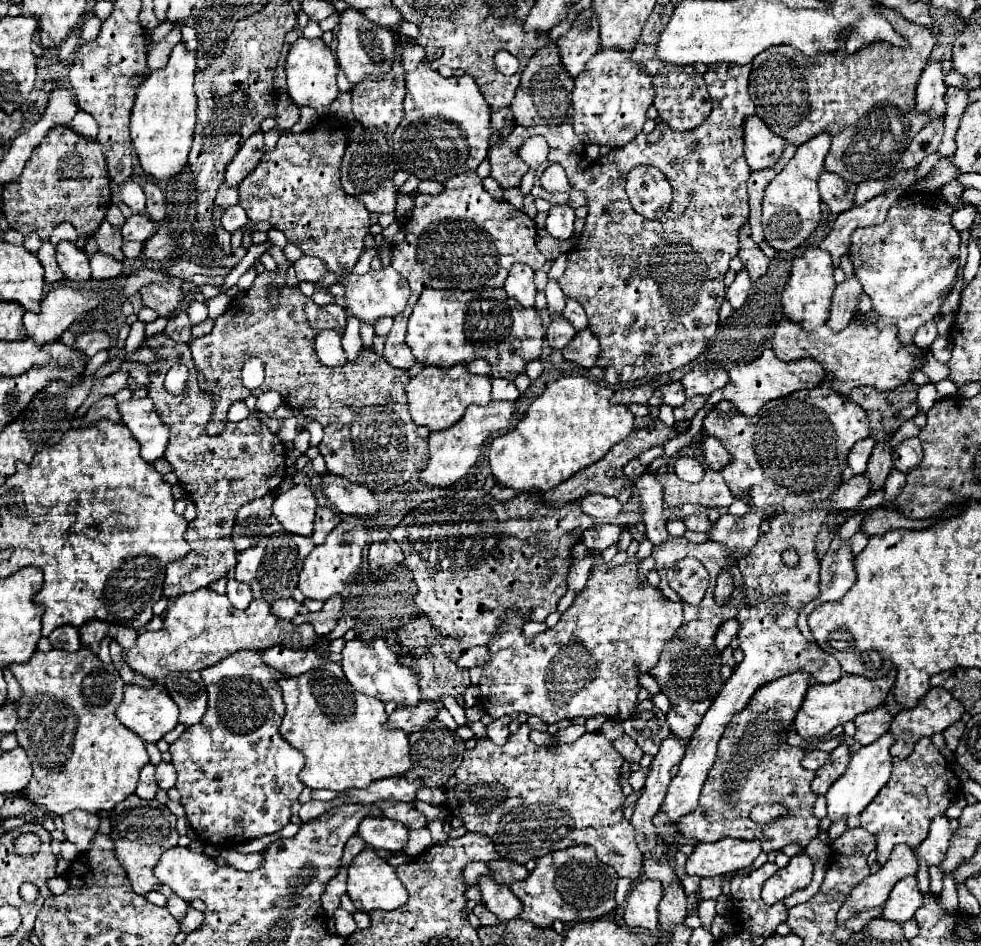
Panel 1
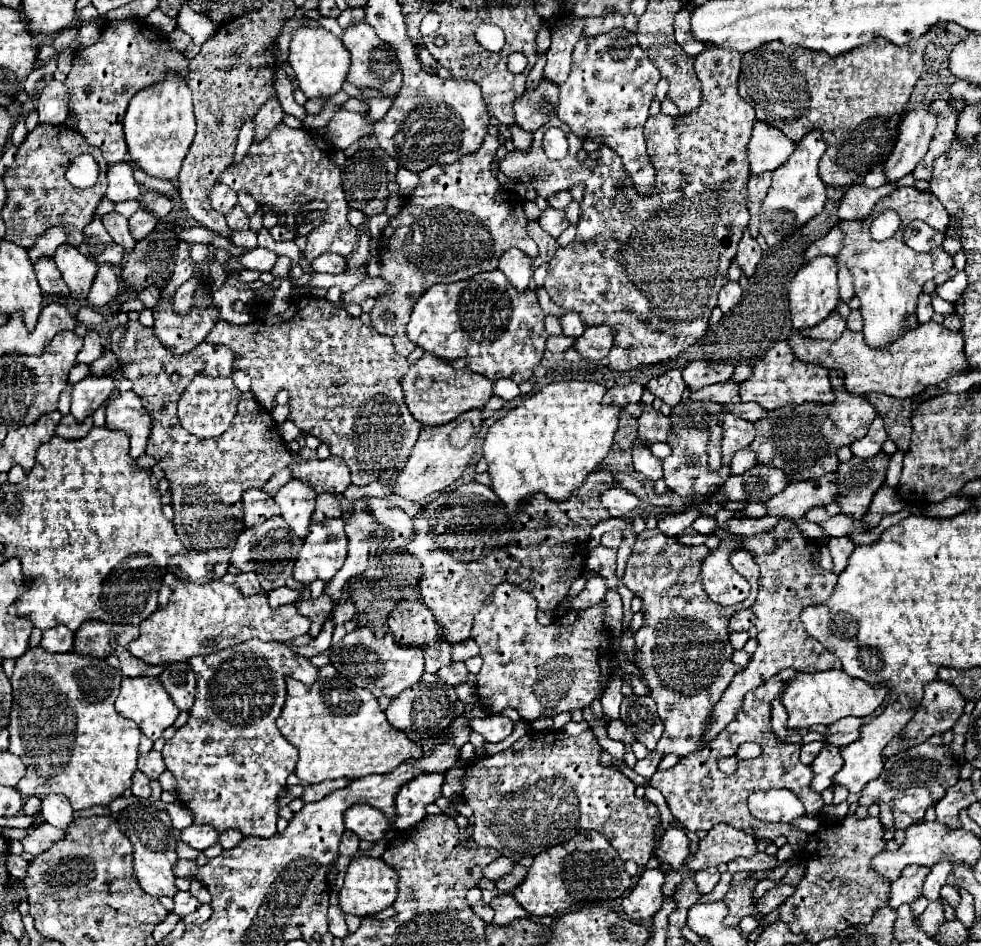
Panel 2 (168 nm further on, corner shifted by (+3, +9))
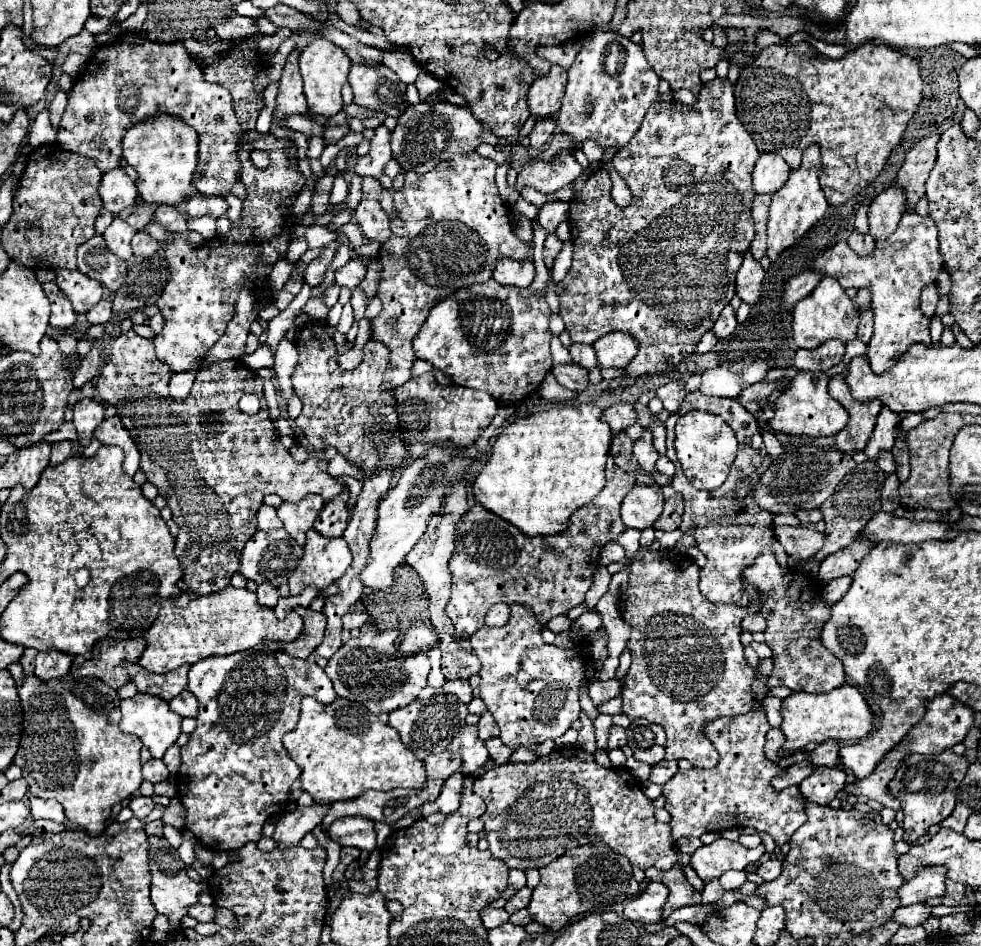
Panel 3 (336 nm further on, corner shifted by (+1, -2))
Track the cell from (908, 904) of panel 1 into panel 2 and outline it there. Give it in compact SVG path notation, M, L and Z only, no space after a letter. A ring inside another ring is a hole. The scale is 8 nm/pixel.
M908 866L896 882L890 886L890 908L898 908L900 904L912 904L922 894L922 884L930 868L924 866Z

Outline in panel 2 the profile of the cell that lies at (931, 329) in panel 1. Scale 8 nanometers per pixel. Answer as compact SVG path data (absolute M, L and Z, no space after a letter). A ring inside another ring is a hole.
M922 294L922 296L918 298L918 310L916 310L916 314L918 314L918 322L920 322L920 324L926 324L926 322L932 320L934 310L932 310L930 296L928 296L928 294Z

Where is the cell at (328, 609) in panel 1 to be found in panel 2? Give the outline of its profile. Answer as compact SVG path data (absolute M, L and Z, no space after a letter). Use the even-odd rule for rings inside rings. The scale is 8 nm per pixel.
M322 594L316 600L298 600L296 608L298 608L298 612L302 612L302 616L308 616L312 620L310 636L316 638L318 632L322 630L322 624L330 618L330 614L334 610L334 600L332 600L332 596Z

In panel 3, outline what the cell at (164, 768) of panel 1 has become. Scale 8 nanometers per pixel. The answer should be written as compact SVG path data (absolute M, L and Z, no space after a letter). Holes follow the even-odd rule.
M150 759L142 765L142 773L144 773L144 779L150 781L150 783L160 783L160 781L166 781L170 777L166 765L162 759Z

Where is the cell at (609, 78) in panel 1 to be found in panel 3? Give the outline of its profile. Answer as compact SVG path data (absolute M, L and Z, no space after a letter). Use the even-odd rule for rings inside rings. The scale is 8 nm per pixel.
M610 25L596 27L588 37L584 37L582 49L568 71L568 85L566 85L566 95L562 99L562 107L558 111L558 125L566 135L574 137L578 143L586 139L596 139L602 147L622 149L640 129L640 123L648 107L658 99L658 81L660 77L648 65L640 45L612 31Z

